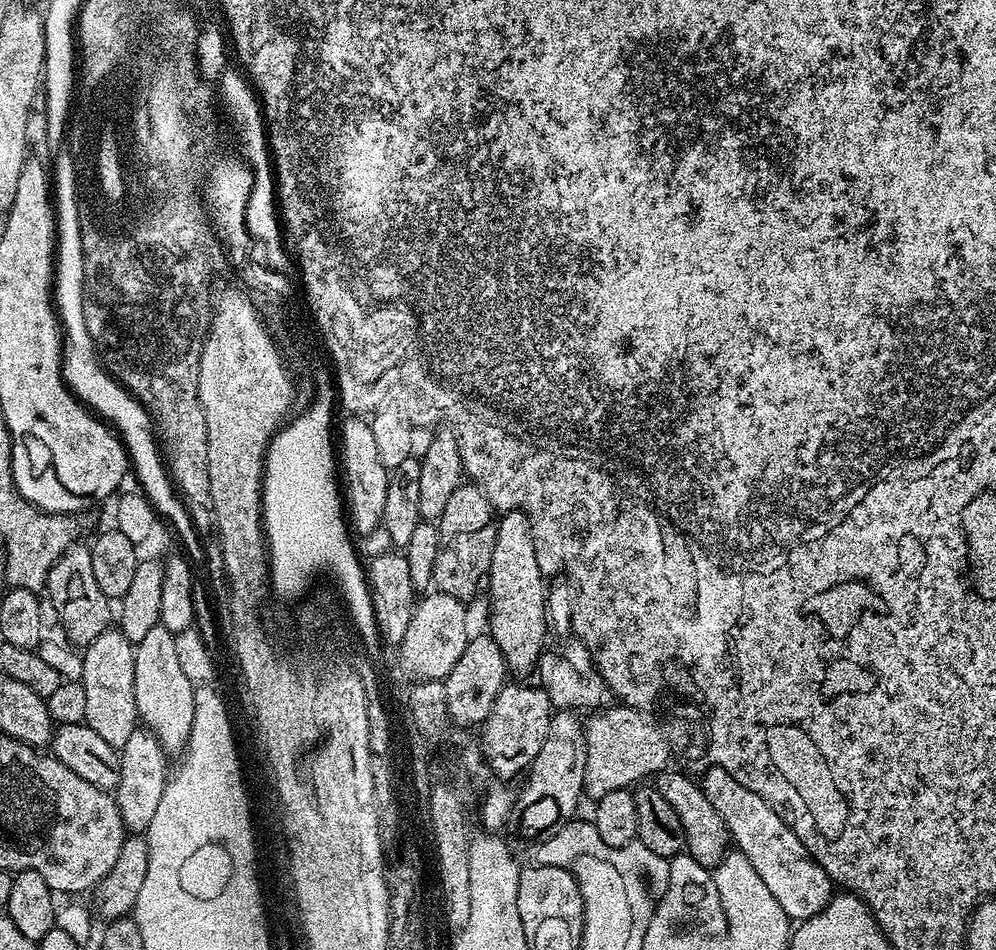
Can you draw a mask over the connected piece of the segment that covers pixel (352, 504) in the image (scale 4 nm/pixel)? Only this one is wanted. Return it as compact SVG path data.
M348 418L344 424L344 429L338 432L338 448L344 451L344 470L342 466L342 480L348 483L348 494L346 490L346 508L350 513L350 524L353 529L357 528L360 532L372 532L381 527L384 518L384 507L386 506L386 486L388 485L389 469L384 467L382 458L378 458L378 445L374 442L374 430L371 423L364 418Z

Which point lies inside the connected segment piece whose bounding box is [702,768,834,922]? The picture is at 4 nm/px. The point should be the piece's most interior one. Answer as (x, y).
(803, 889)

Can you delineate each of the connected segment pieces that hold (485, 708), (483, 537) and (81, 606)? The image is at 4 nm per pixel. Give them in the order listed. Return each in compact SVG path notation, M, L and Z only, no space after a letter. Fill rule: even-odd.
M490 634L469 639L466 650L462 650L462 658L458 658L454 670L450 670L448 677L442 681L447 719L451 723L453 720L460 728L468 728L471 724L483 725L508 675L508 664L504 661L502 650L498 650L498 642L494 642Z
M464 482L454 490L454 494L450 494L450 502L446 502L446 510L438 521L440 549L438 558L434 558L432 584L439 591L465 602L477 595L476 586L479 582L481 585L490 570L496 526L492 503L481 488L471 482Z
M87 543L71 544L58 562L48 572L46 592L52 595L52 604L64 623L64 632L72 644L86 646L98 638L114 620L114 608L106 594L98 590L98 581L94 579L94 566L90 562L91 547Z

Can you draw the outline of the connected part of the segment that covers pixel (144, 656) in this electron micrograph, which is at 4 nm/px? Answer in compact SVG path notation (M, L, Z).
M156 624L154 630L146 633L142 642L135 644L136 661L134 662L134 698L136 699L136 715L139 723L158 738L165 752L169 754L183 753L190 738L190 726L194 724L194 694L196 688L190 678L182 671L182 665L178 663L178 650L176 649L176 637L166 630L164 624Z

